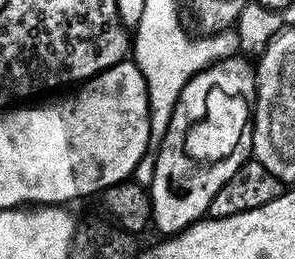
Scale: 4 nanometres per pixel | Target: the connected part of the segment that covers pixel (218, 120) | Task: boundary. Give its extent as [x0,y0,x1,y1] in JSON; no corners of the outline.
[147,55,257,237]

